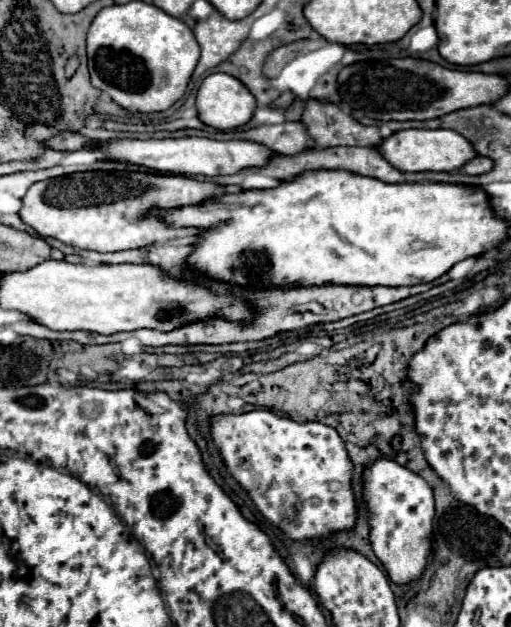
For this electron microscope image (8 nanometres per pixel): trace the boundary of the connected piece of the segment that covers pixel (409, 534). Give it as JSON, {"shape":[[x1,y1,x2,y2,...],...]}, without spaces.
{"shape":[[380,459,364,469,364,501,370,511,372,543,394,583,406,583,426,569,426,533,434,519,430,485,410,469,390,459]]}

